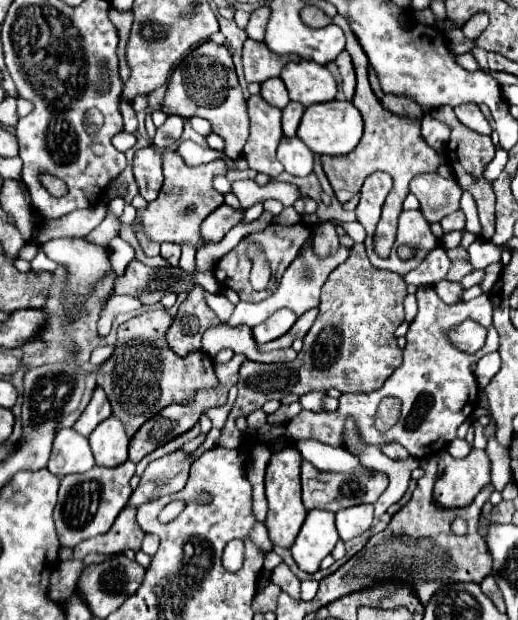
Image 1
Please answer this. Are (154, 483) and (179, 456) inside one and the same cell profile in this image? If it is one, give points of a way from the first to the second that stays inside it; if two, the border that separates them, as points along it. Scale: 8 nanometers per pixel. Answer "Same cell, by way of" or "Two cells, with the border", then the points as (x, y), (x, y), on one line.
Same cell, by way of (168, 471)

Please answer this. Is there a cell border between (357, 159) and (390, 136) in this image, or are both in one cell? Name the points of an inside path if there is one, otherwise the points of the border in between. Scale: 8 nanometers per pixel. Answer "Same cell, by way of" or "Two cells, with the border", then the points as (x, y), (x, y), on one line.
Same cell, by way of (373, 148)

